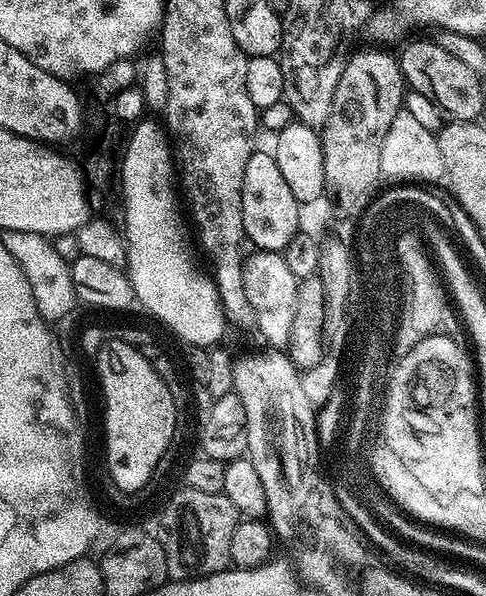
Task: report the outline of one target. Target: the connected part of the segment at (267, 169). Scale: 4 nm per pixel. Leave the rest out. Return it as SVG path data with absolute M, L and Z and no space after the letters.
M254 151L250 155L250 163L246 163L246 175L242 179L242 223L244 224L245 238L253 240L257 250L260 251L283 251L294 239L294 235L301 232L299 225L299 209L301 204L294 199L282 171L278 171L278 163L271 152L260 153Z

